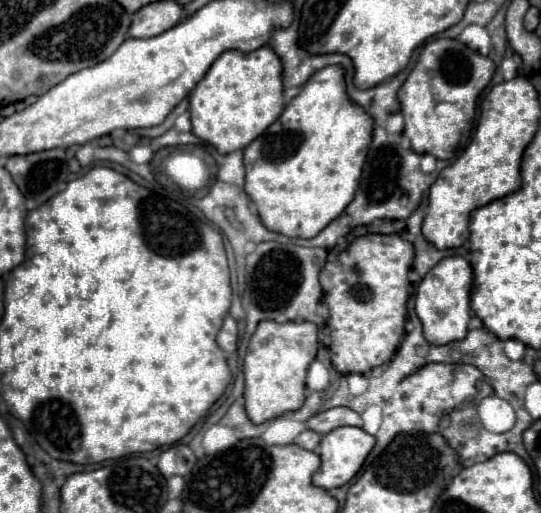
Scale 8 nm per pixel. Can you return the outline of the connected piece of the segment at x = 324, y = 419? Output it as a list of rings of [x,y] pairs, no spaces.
[[[331,408],[331,410],[325,410],[325,412],[319,412],[315,414],[313,418],[309,418],[305,422],[305,426],[313,432],[319,432],[319,434],[327,434],[339,426],[363,426],[363,420],[357,412],[353,412],[351,408]]]

